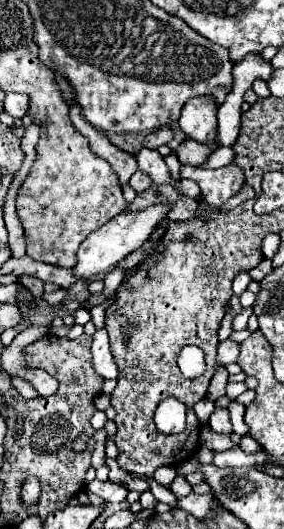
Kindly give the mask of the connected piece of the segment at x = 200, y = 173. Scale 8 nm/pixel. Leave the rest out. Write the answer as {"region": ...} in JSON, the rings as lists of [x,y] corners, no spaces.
{"region":[[[181,163],[179,175],[185,179],[195,179],[201,187],[203,199],[213,207],[223,205],[245,185],[245,177],[235,165],[227,165],[221,169],[203,169],[197,165]]]}

